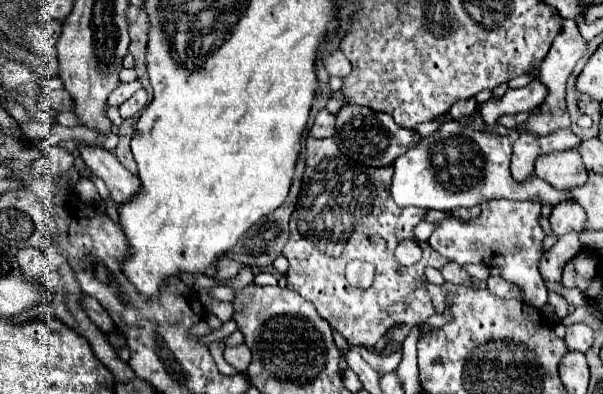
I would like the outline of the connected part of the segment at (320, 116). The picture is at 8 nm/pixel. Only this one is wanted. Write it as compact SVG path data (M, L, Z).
M320 110L316 114L314 126L310 128L310 136L312 138L330 138L334 134L334 114L330 114L328 110Z

